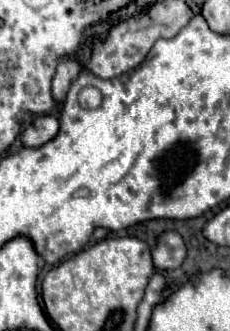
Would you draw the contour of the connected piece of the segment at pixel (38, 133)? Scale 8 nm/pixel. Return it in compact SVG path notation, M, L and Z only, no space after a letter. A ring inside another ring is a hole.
M41 115L41 117L35 117L31 125L25 127L25 131L21 135L21 143L23 143L23 147L41 147L47 141L51 141L57 131L59 131L57 117Z

